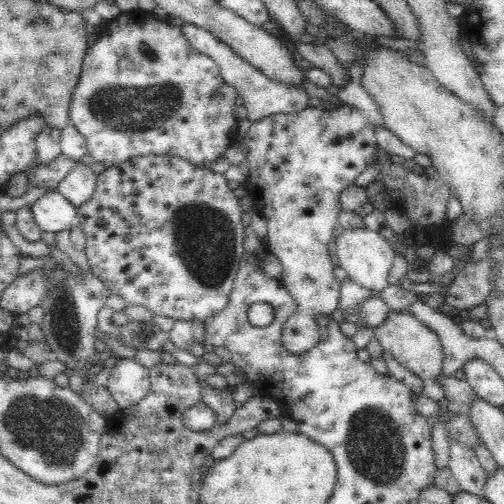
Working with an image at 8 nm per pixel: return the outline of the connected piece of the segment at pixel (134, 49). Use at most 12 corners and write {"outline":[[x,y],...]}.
{"outline":[[140,8],[98,30],[69,102],[93,162],[236,143],[237,90]]}

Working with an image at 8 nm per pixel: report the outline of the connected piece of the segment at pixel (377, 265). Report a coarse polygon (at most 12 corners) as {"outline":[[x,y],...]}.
{"outline":[[344,229],[335,240],[339,266],[362,288],[394,280],[391,244],[378,233]]}

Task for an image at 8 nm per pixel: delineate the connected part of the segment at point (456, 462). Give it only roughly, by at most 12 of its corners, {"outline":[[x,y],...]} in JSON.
{"outline":[[449,439],[449,468],[462,491],[484,497],[474,450]]}

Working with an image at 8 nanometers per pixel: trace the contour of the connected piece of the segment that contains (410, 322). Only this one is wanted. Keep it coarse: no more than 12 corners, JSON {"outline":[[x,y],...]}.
{"outline":[[408,311],[373,328],[382,350],[424,381],[440,376],[437,334]]}

